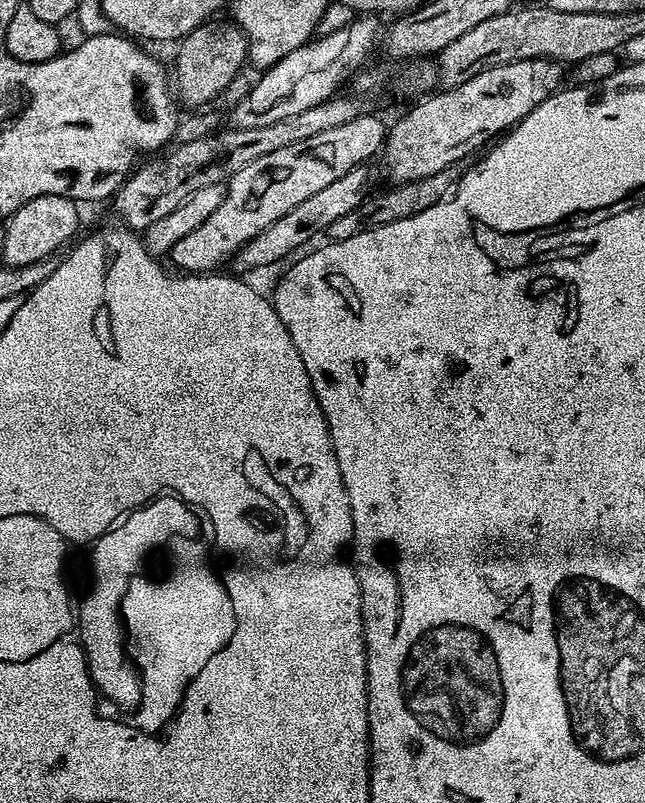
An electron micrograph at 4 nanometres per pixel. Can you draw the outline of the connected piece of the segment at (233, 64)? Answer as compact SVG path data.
M213 18L205 24L200 24L190 34L186 34L183 40L179 41L176 52L176 76L174 72L174 92L181 105L189 104L189 109L200 110L208 104L223 88L228 88L232 84L232 79L240 72L240 67L245 67L248 59L248 39L246 34L235 22L227 19Z

